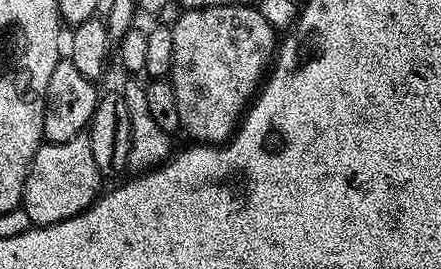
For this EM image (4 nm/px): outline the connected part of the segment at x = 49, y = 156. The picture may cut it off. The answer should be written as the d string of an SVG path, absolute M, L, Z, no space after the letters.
M86 133L60 143L44 142L37 149L25 181L21 208L36 227L48 227L86 211L101 194L101 176L93 161Z

